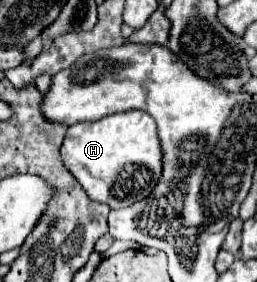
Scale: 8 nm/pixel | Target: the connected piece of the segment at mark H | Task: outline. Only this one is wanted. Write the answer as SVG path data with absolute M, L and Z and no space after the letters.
M141 110L119 112L95 122L77 122L69 126L61 158L87 196L107 204L111 210L127 208L149 198L163 172L163 150L155 120Z

